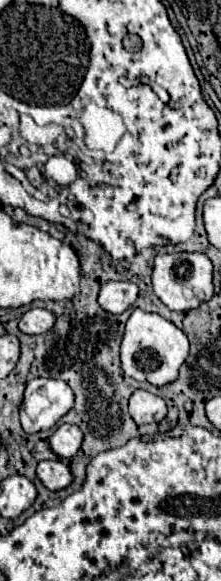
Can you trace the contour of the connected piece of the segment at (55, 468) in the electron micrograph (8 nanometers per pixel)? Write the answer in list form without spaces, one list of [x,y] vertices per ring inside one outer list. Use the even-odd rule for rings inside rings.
[[[59,460],[55,462],[39,462],[37,464],[37,478],[43,482],[47,490],[61,490],[67,488],[73,480],[69,468],[61,464]]]

